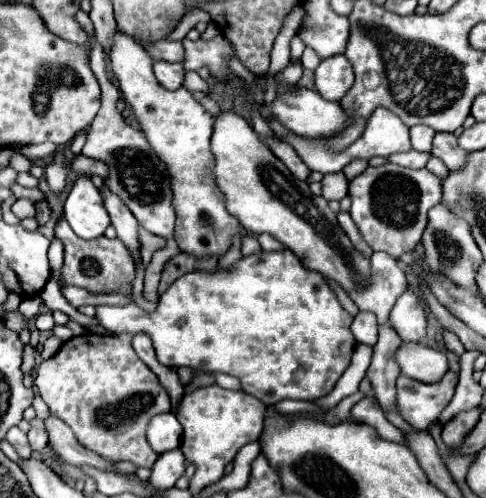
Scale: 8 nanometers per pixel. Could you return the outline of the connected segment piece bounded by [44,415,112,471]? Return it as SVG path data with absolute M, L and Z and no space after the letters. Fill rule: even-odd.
M48 415L48 419L44 419L44 429L48 433L50 447L60 455L62 461L70 465L90 465L102 471L112 471L112 461L104 461L102 457L96 457L96 453L88 453L88 449L76 441L72 429L68 429L68 425L56 415Z

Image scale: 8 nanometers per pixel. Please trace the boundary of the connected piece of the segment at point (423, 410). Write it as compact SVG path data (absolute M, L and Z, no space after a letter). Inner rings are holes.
M448 371L436 385L424 385L400 375L396 381L396 403L400 415L414 429L428 429L428 425L436 421L442 409L450 403L456 383L458 375L452 371Z

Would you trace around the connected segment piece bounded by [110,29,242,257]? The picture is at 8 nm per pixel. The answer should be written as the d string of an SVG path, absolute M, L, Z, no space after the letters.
M120 29L112 37L110 49L110 65L114 77L118 79L118 87L122 91L122 99L130 105L132 115L138 121L140 131L144 131L152 151L160 161L164 161L170 173L172 187L172 207L176 211L176 231L174 239L180 251L200 255L224 255L232 245L232 235L240 233L240 225L224 207L224 195L216 187L216 179L212 177L214 155L210 151L210 137L214 129L214 117L192 97L192 93L184 87L176 91L164 89L154 73L154 59L144 51L132 37L122 33Z

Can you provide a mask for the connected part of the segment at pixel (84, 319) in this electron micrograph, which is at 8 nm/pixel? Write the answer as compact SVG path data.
M52 277L48 280L43 290L40 292L44 304L52 311L59 310L67 314L71 319L78 322L83 327L98 325L99 322L95 317L88 317L72 307L63 296L60 286Z

